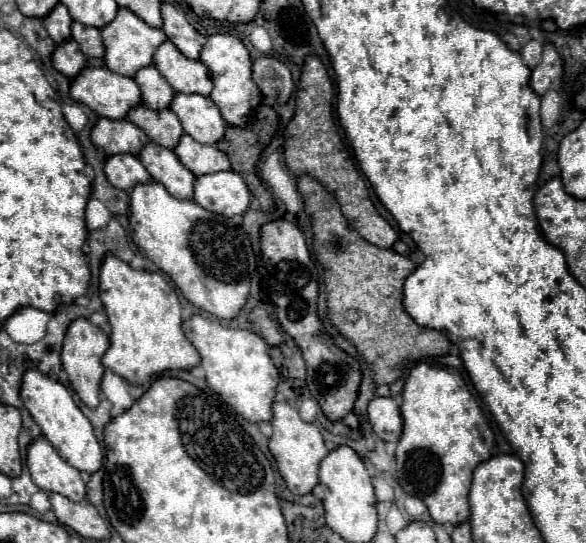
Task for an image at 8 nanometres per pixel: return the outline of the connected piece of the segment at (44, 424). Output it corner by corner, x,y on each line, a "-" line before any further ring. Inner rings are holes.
26,370
22,376
20,398
24,400
26,410
32,414
36,424
42,428
42,434
50,440
56,452
74,468
82,472
96,472
102,466
102,448
94,436
90,420
82,414
82,410
74,404
70,392
56,380
44,376
40,370

